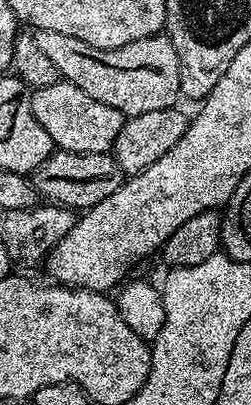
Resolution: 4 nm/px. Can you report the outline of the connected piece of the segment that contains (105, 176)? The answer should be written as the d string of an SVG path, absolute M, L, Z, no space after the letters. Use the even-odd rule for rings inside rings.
M56 149L54 154L35 169L33 185L35 191L44 199L52 200L61 207L82 212L101 204L105 196L113 196L121 188L125 175L114 153L78 154L72 150Z

